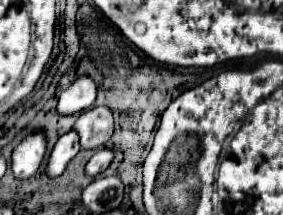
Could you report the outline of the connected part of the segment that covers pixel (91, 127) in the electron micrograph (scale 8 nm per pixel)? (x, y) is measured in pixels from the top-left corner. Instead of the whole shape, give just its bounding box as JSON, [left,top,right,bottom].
[72,106,114,150]

